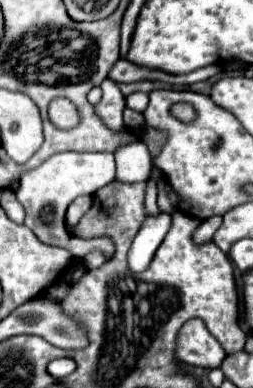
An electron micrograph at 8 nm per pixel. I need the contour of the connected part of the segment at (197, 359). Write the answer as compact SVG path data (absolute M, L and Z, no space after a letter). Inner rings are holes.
M189 319L177 333L177 359L187 365L213 369L225 359L225 351L219 341L207 331L201 319Z

